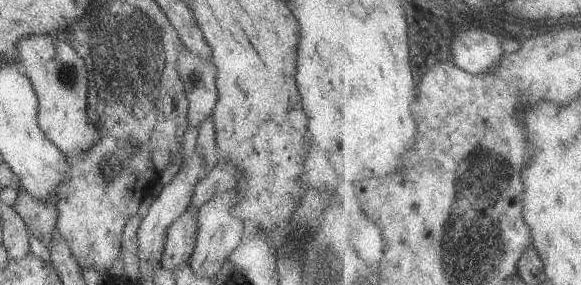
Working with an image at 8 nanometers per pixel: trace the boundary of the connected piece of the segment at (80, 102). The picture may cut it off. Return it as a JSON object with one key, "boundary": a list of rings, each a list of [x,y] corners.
{"boundary":[[[30,35],[16,43],[18,64],[24,66],[38,100],[36,121],[44,135],[70,159],[88,153],[100,139],[100,131],[92,127],[85,115],[85,96],[88,91],[88,71],[84,61],[67,40],[55,35]]]}

